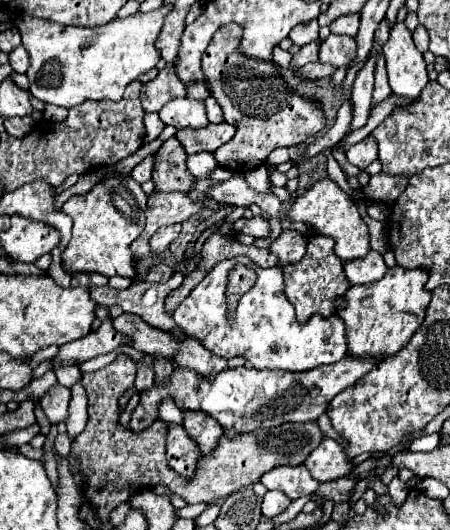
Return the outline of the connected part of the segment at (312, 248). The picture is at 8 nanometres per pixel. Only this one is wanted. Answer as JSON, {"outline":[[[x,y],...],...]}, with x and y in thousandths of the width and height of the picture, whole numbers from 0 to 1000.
{"outline":[[[713,442],[687,445],[682,479],[664,494],[629,502],[629,525],[633,525],[633,558],[656,577],[664,608],[682,608],[696,592],[713,596],[744,592],[749,577],[758,577],[753,566],[780,540],[762,517],[762,494],[740,475],[740,449]]]}

